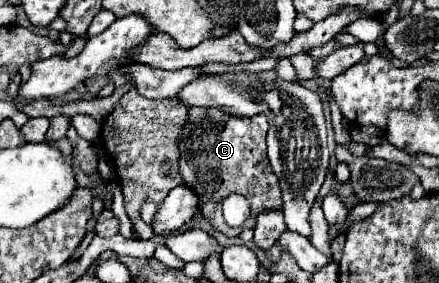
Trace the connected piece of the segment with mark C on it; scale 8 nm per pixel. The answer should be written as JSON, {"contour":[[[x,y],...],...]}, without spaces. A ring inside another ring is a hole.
{"contour":[[[190,107],[188,119],[178,137],[180,149],[180,175],[184,185],[188,185],[198,195],[200,213],[208,219],[208,223],[224,233],[226,237],[236,237],[242,229],[232,229],[226,225],[222,213],[214,213],[210,209],[202,209],[206,203],[222,203],[228,195],[240,193],[252,205],[252,217],[246,225],[250,229],[256,227],[256,213],[260,209],[280,209],[282,211],[282,193],[278,177],[272,173],[266,157],[266,133],[268,119],[264,115],[254,117],[232,117],[220,113],[220,109],[212,107]]]}

